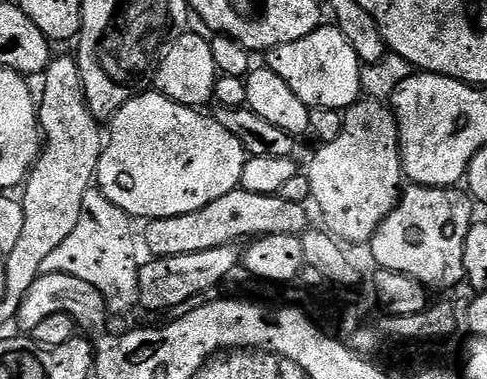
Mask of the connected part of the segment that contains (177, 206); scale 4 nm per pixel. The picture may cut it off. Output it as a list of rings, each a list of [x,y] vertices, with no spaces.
[[[146,91],[133,97],[107,125],[107,140],[97,165],[96,188],[121,207],[133,219],[178,217],[223,199],[241,183],[247,154],[243,143],[227,127],[218,123],[216,116],[204,117],[200,108],[180,105],[160,91]]]

